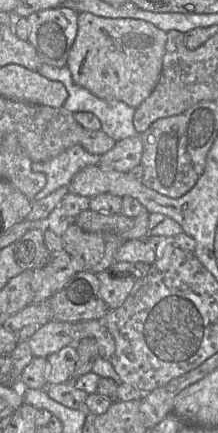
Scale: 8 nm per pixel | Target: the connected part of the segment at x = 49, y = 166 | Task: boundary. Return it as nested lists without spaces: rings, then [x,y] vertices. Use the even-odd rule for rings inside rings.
[[[75,145],[45,162],[32,162],[32,170],[46,175],[46,185],[31,200],[40,200],[60,187],[68,186],[72,178],[83,168],[98,165],[99,155],[88,153]]]

